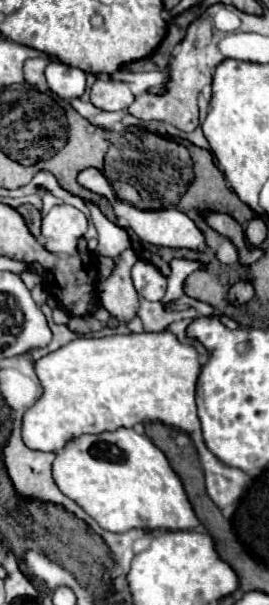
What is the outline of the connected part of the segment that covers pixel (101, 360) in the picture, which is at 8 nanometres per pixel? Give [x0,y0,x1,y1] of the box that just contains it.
[22,332,250,510]

